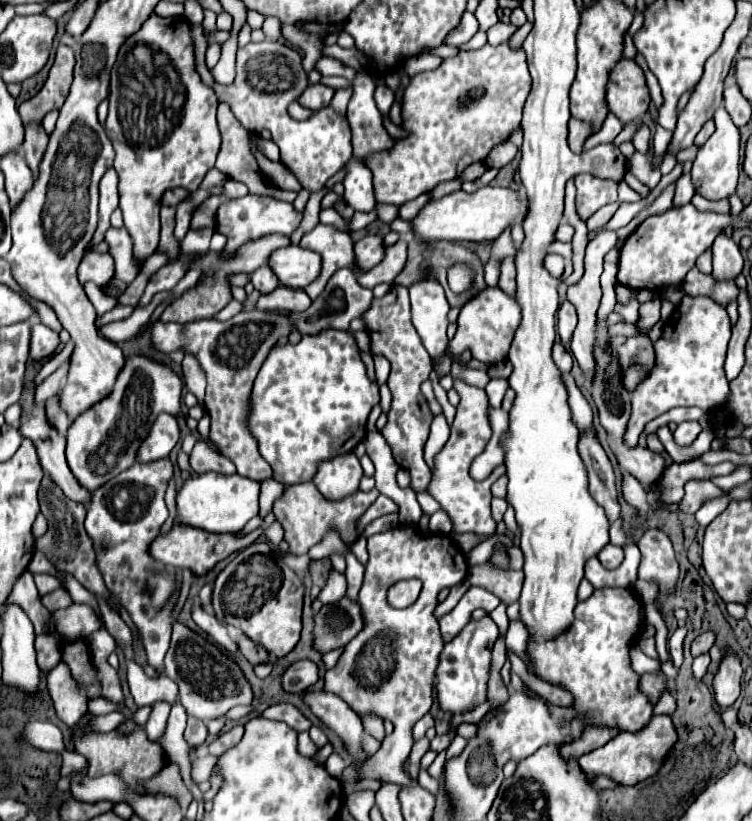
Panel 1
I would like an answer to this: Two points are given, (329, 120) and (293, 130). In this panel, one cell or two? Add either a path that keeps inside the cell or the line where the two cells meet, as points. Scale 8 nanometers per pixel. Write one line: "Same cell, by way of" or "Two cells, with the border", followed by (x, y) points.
Same cell, by way of (311, 127)

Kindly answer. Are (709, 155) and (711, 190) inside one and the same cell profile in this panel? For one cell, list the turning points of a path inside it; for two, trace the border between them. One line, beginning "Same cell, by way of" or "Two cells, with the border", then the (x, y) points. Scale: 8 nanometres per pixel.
Same cell, by way of (707, 173)

